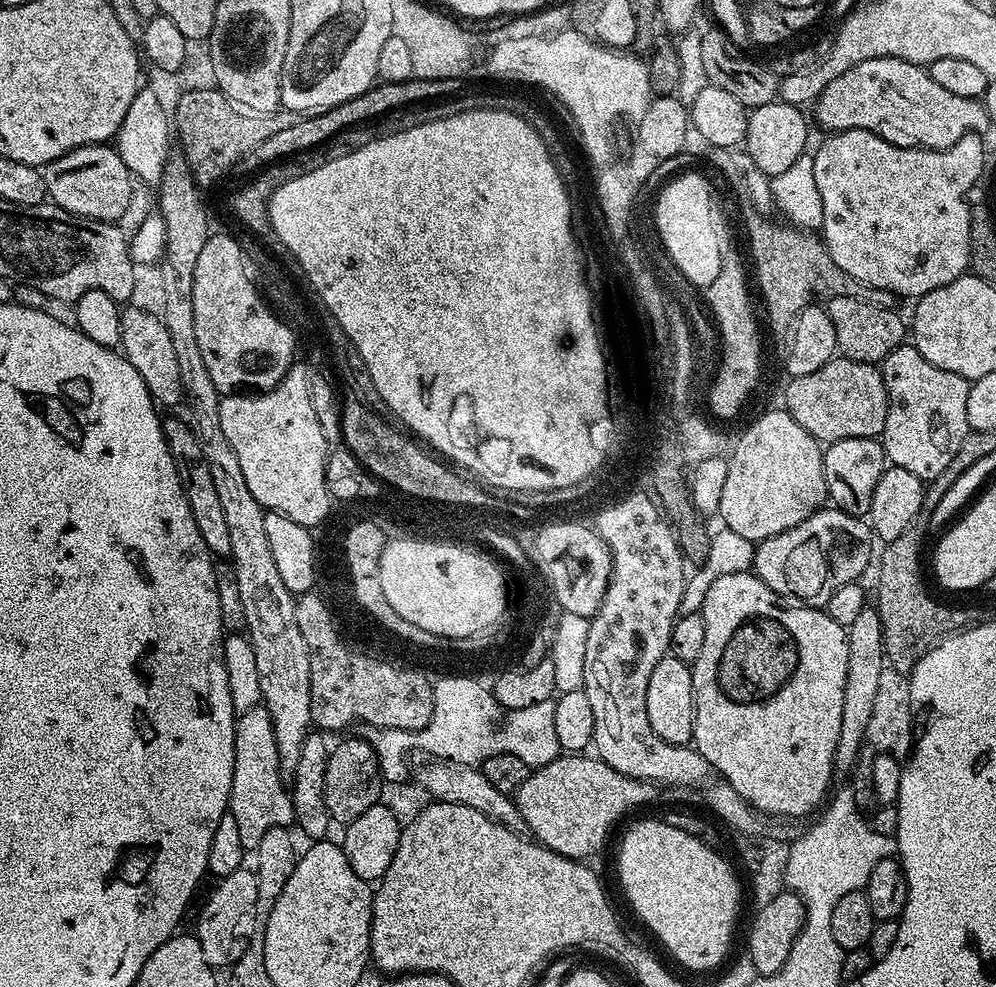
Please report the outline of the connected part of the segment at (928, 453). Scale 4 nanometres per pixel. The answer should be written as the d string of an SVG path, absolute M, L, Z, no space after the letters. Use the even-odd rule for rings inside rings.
M905 342L882 361L884 385L888 395L886 426L882 443L887 463L910 470L922 481L933 480L946 470L950 458L958 454L970 431L966 418L969 381L958 374L938 370L911 343Z

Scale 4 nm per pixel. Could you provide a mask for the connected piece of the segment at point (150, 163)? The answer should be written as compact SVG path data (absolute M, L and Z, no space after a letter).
M148 86L141 87L134 102L130 102L130 110L126 110L126 118L122 118L122 126L114 137L118 158L126 162L129 172L139 183L141 180L144 184L156 186L164 176L165 166L168 165L168 147L171 144L174 144L174 128L170 123L169 109L164 109L164 104L154 89Z

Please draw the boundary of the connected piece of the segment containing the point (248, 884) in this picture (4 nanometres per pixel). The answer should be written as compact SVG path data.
M247 868L221 877L217 884L198 916L194 935L202 949L202 958L206 964L214 970L226 970L236 964L257 933L258 884L255 871Z

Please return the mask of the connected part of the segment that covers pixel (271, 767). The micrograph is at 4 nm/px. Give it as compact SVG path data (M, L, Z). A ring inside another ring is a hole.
M262 704L237 715L234 758L234 778L231 780L228 814L238 825L238 834L241 835L245 851L254 852L263 834L269 829L289 827L295 821L291 793L287 791L280 772L271 716Z

